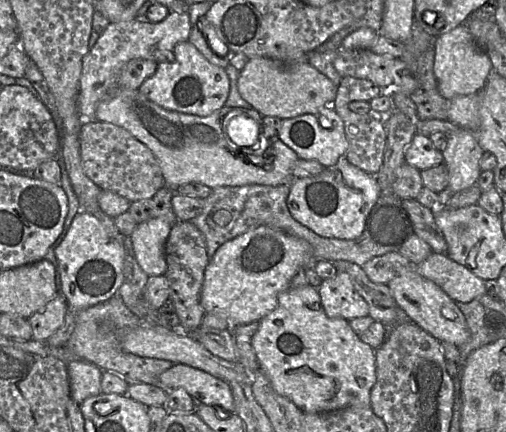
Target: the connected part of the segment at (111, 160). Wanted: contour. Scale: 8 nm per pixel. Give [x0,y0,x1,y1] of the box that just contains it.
[79,121,166,202]

